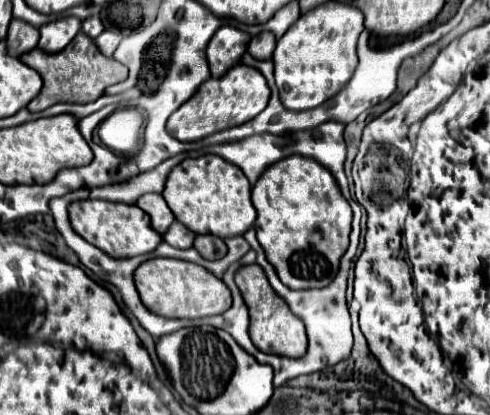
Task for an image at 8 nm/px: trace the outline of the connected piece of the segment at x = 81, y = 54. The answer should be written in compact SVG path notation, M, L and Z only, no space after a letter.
M82 32L78 34L78 38L74 38L74 42L70 42L70 46L66 46L66 50L62 50L58 54L46 54L40 48L34 48L28 54L22 54L20 60L26 66L34 68L44 80L42 92L28 106L30 112L42 112L60 102L76 102L76 104L94 102L104 94L104 90L108 86L118 84L128 78L128 68L124 64L120 64L118 60L104 56L98 50L98 46L94 44L94 40Z

